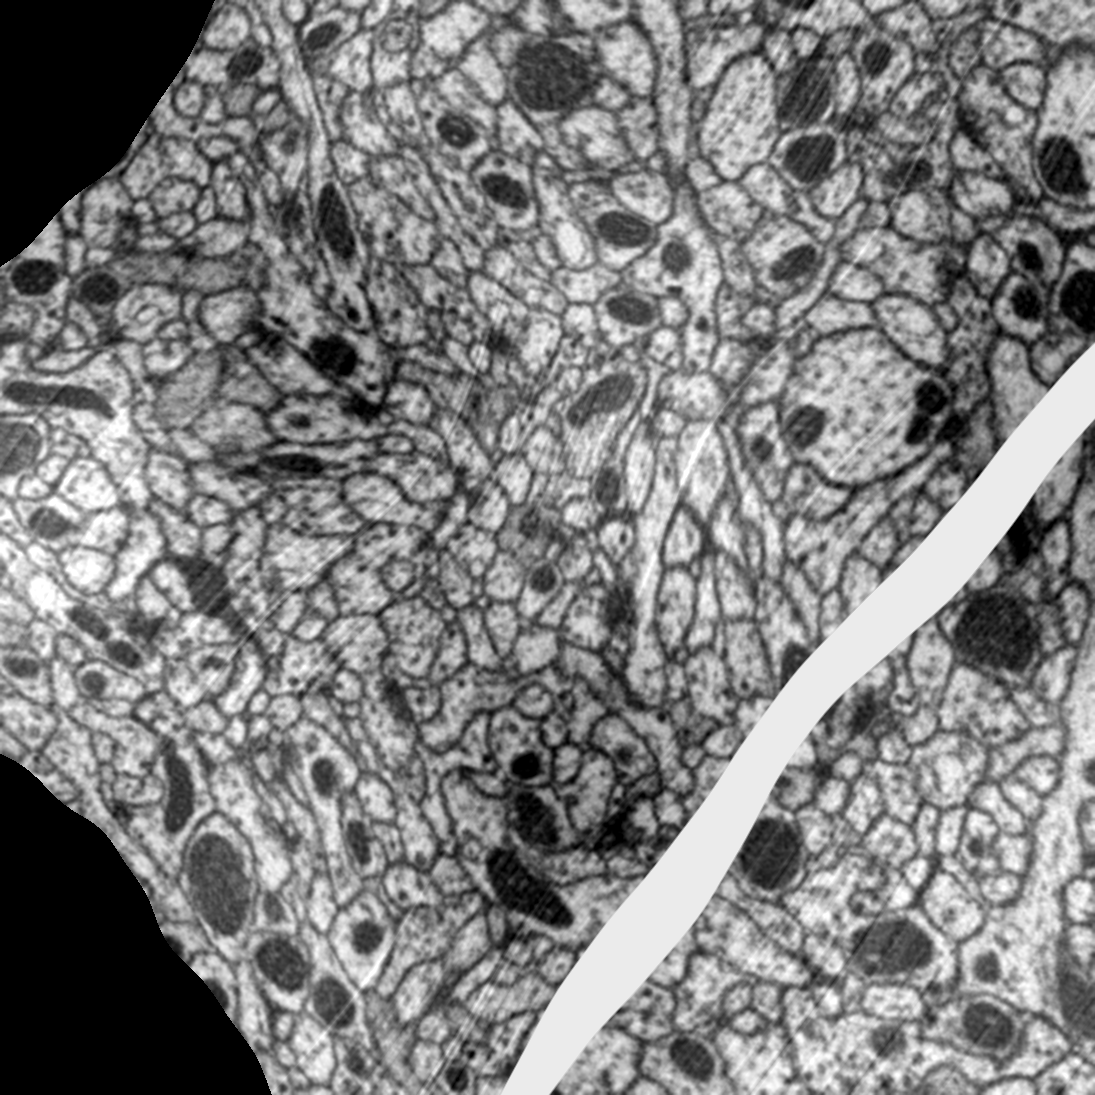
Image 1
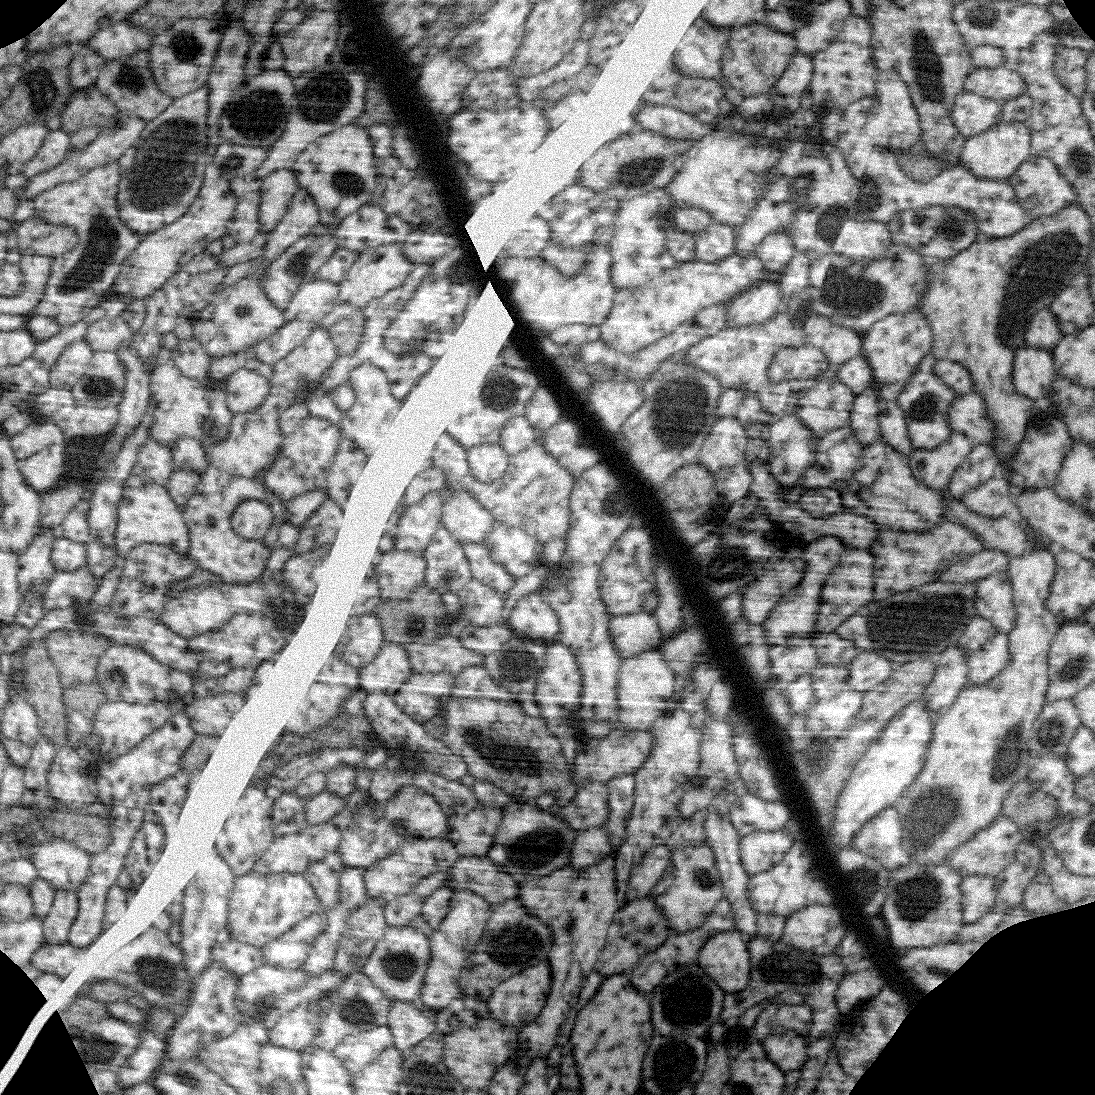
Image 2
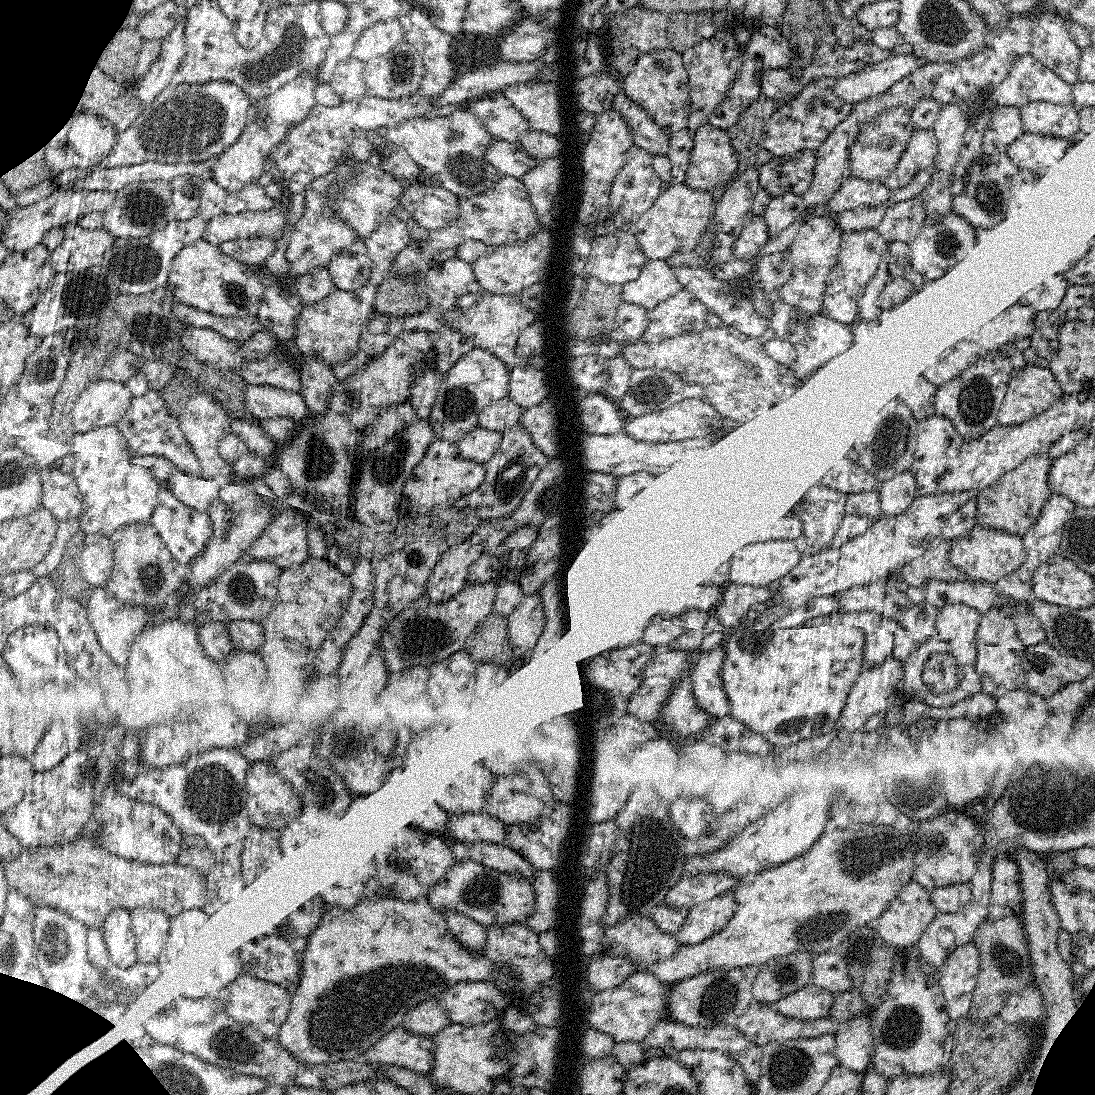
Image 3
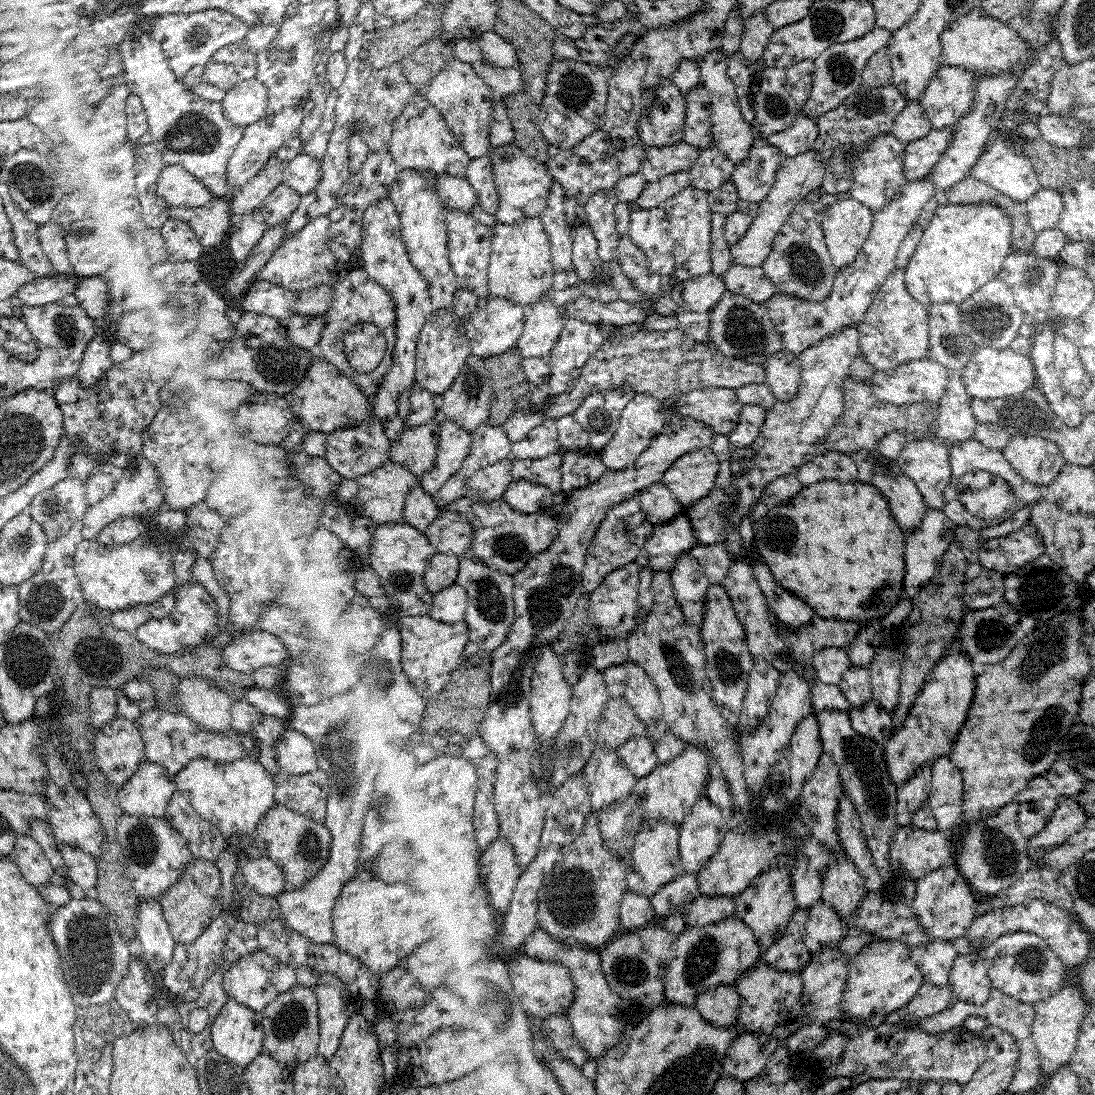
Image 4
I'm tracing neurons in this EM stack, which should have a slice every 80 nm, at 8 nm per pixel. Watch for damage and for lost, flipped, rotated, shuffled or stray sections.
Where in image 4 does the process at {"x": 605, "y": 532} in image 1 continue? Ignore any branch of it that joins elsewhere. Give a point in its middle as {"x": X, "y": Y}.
{"x": 578, "y": 470}

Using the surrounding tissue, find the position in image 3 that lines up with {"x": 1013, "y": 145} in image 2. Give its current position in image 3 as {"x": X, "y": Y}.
{"x": 209, "y": 982}

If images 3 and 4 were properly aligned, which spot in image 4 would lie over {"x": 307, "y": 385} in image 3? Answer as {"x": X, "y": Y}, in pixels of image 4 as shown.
{"x": 263, "y": 620}

